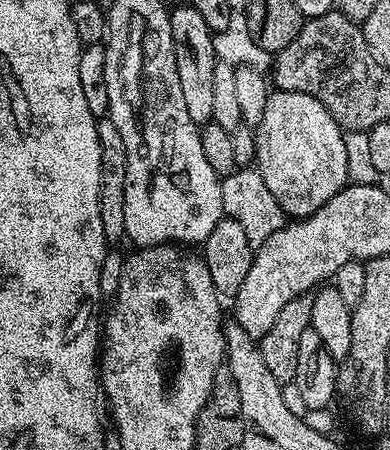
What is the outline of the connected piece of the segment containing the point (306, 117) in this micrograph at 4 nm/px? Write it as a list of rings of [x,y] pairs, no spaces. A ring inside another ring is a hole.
[[[275,89],[270,93],[268,104],[264,104],[264,112],[260,116],[260,124],[256,127],[254,162],[257,172],[263,177],[264,184],[287,219],[312,216],[312,212],[324,208],[324,204],[328,204],[328,200],[332,200],[332,196],[336,196],[336,192],[347,185],[349,164],[345,142],[346,134],[342,127],[330,115],[328,108],[320,104],[320,100],[304,92]]]

